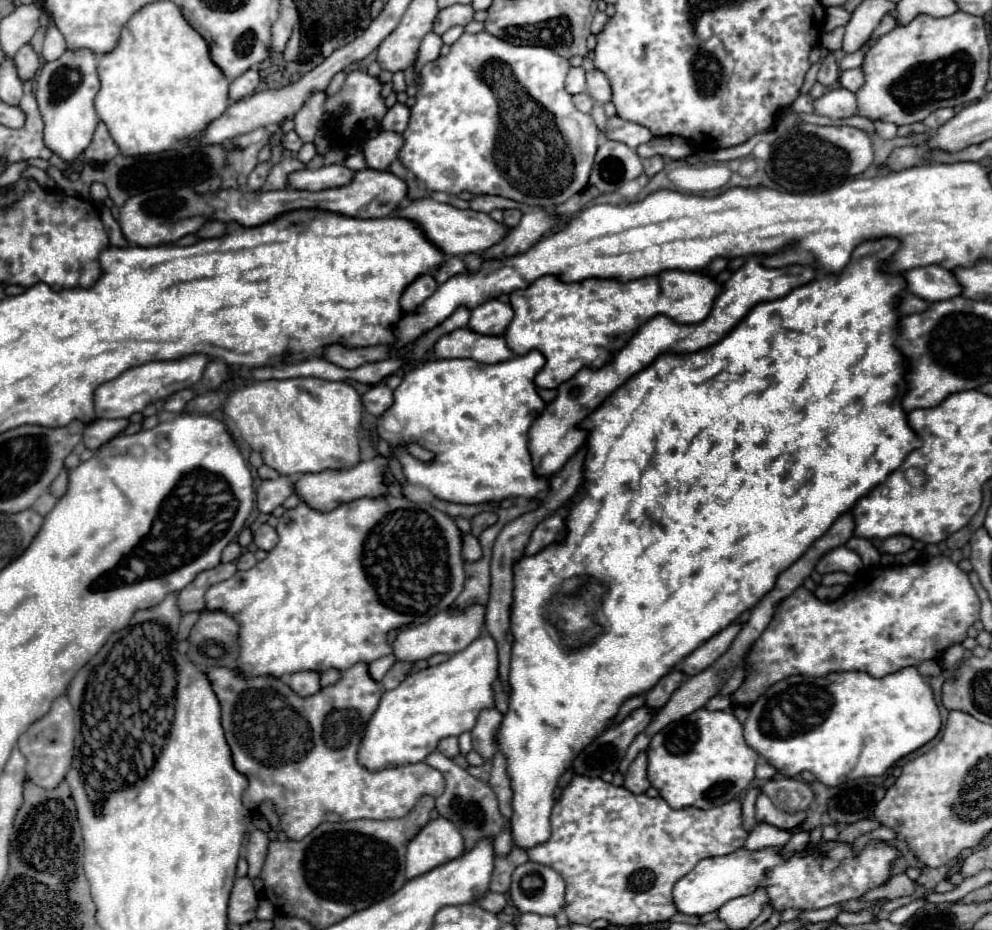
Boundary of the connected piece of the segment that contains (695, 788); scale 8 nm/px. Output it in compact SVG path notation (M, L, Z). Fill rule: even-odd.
M697 710L657 732L647 748L647 778L671 808L711 808L735 800L755 776L759 754L747 746L743 726L729 710Z

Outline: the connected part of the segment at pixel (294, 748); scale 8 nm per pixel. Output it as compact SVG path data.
M355 664L341 674L337 684L321 688L309 698L297 696L287 684L273 676L243 680L235 670L207 670L205 676L221 702L221 724L225 730L225 740L231 748L233 766L249 780L249 786L243 794L243 804L249 810L255 810L261 800L271 800L281 816L281 828L291 840L305 838L321 822L403 818L421 796L427 794L437 798L443 794L445 780L441 772L425 762L395 766L381 772L369 772L359 766L357 748L363 738L363 730L381 698L381 688L369 678L367 664Z

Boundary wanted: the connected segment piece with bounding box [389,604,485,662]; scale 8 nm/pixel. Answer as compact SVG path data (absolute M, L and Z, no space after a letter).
M473 604L465 610L445 610L445 612L437 612L425 624L401 630L395 636L395 640L391 640L389 644L391 644L393 656L397 662L419 662L419 660L427 660L439 652L457 654L463 648L467 648L473 640L479 638L483 622L485 622L485 608L479 604Z

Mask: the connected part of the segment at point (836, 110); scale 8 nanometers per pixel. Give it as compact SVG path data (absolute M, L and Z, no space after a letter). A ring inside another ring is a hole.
M831 88L827 94L813 102L813 114L827 118L847 118L857 114L855 94L845 88Z

